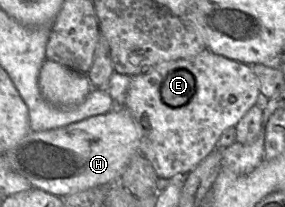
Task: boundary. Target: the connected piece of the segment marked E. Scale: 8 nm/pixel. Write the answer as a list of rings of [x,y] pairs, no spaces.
[[[205,49],[193,58],[162,62],[149,69],[143,75],[133,76],[124,107],[130,112],[142,132],[140,152],[151,163],[159,179],[161,181],[169,181],[171,179],[183,179],[188,173],[190,173],[209,153],[217,147],[217,142],[221,134],[227,128],[235,127],[241,118],[248,112],[248,110],[261,101],[260,82],[253,71],[253,66],[227,59],[221,55],[213,53],[209,49]]]

